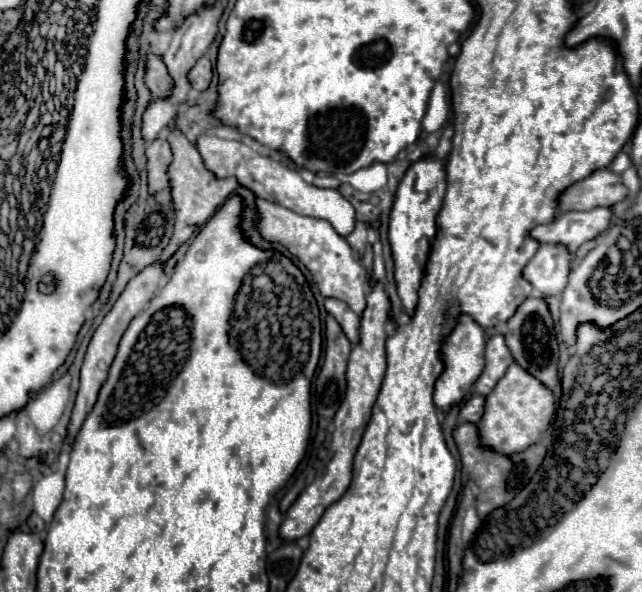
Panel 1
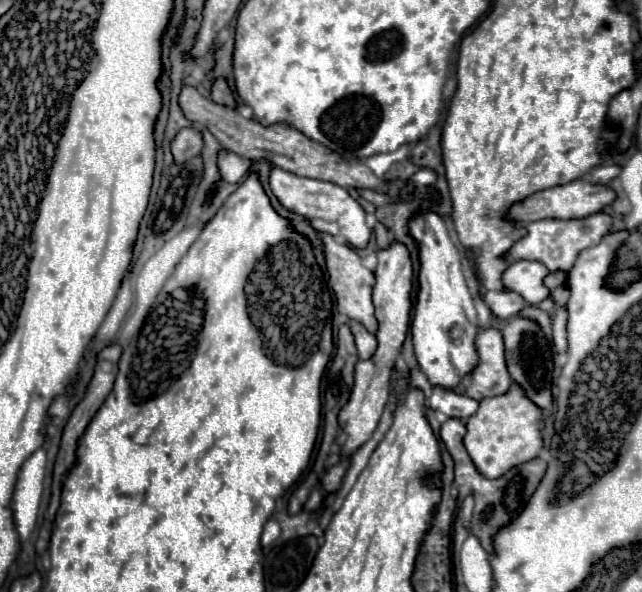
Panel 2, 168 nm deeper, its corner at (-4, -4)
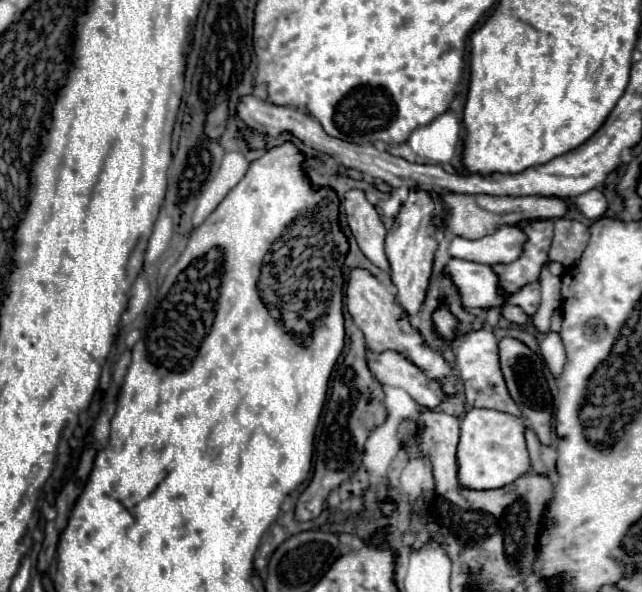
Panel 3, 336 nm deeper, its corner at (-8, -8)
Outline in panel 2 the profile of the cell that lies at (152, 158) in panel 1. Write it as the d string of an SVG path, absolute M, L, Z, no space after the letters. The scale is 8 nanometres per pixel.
M186 127L172 141L174 159L178 163L184 163L188 161L188 157L196 157L202 151L202 145L204 145L202 131L198 127Z

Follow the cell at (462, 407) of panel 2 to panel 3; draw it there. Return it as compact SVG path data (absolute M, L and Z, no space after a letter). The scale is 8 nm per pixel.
M366 351L368 369L382 385L392 385L404 389L418 405L426 409L436 409L446 395L442 393L442 383L430 379L418 365L414 365L408 355L396 351L382 351L380 355Z

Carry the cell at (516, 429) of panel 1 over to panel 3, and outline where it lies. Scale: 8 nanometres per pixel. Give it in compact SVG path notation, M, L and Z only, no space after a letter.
M470 409L460 425L458 479L466 489L498 489L532 469L526 447L526 419L494 409Z

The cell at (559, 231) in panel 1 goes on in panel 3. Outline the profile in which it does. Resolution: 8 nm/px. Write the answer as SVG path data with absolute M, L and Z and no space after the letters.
M500 227L496 233L476 241L454 237L448 253L450 257L474 263L506 265L516 261L524 253L526 241L528 235L520 227Z

